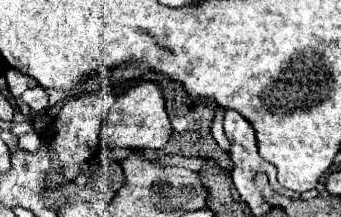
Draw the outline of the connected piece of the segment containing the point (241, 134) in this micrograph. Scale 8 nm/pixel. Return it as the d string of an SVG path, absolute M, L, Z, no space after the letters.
M227 109L225 111L225 135L231 141L231 159L233 159L233 171L231 171L231 179L233 185L237 187L239 195L243 201L249 201L249 193L257 191L255 185L249 185L257 173L267 173L271 187L281 193L287 195L291 199L299 199L299 193L287 191L277 183L277 171L273 169L273 165L269 165L257 151L257 139L253 133L253 127L249 125L249 121L245 121L245 117L241 117L237 111Z

